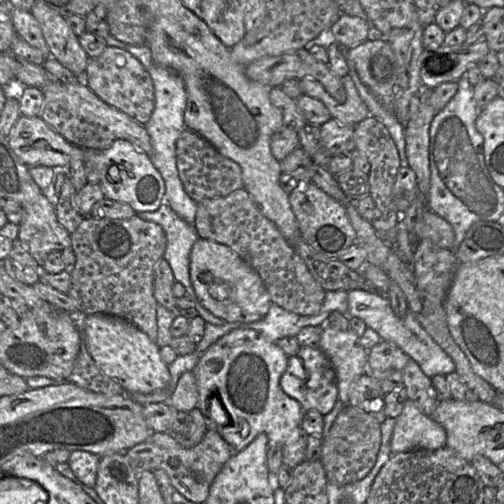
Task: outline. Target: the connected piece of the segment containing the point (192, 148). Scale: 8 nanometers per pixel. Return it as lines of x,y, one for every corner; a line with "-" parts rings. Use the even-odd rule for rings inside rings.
188,128
183,129
176,141
176,166
185,192
197,203
206,198
226,196
243,187
240,166
221,155
206,139

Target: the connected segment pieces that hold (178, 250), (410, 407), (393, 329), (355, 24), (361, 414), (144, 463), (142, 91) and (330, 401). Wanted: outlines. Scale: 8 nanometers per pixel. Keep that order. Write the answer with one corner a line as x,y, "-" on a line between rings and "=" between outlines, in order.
165,201
155,211
140,212
135,215
162,227
166,236
166,248
163,258
170,265
175,281
184,286
186,291
185,297
195,302
198,315
206,323
214,325
223,325
226,323
223,319
214,316
197,301
190,281
190,253
194,243
199,238
194,225
190,225
181,219
=
407,399
401,414
395,420
391,437
392,454
446,447
445,429
425,415
415,402
=
361,289
348,291
347,298
348,309
344,315
360,318
368,328
377,332
381,340
398,346
419,365
427,377
445,376
456,370
451,357
431,338
410,311
404,316
397,316
391,308
388,297
=
343,13
329,31
342,48
354,48
367,40
370,28
368,20
=
346,405
338,413
328,434
322,439
319,460
327,480
338,486
345,486
366,477
375,465
380,444
380,423
363,410
=
207,430
202,441
192,448
183,448
170,433
154,432
144,442
124,453
138,475
145,470
162,469
176,491
193,503
204,503
208,498
212,482
230,459
233,450
218,432
=
106,46
96,58
89,60
83,81
102,101
124,112
145,125
154,111
154,85
150,74
141,62
128,51
=
300,346
297,353
288,357
288,364
280,379
280,387
297,400
304,411
316,409
323,416
329,413
338,399
335,371
319,348

